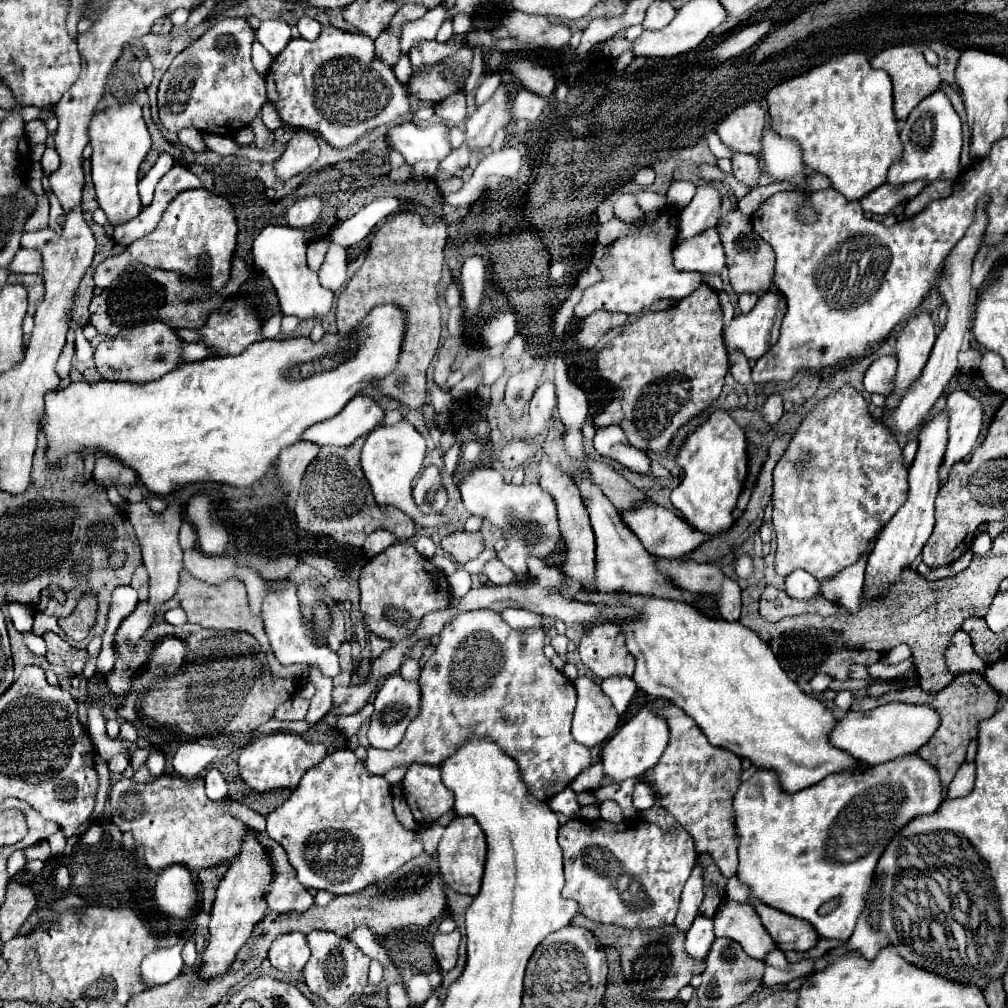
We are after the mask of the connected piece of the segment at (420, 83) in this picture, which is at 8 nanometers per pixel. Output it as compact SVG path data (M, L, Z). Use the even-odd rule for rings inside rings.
M461 48L461 52L445 60L445 64L437 64L437 68L421 72L421 76L411 76L409 92L419 100L429 100L433 104L445 100L457 90L463 90L471 70L471 58L473 50Z

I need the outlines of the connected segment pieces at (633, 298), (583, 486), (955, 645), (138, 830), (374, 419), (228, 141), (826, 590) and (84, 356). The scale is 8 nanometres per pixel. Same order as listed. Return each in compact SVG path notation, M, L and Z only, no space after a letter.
M665 208L665 212L651 224L637 224L633 236L623 236L615 240L609 248L609 258L597 262L597 268L603 274L599 284L589 286L583 292L583 300L575 306L575 314L569 322L569 330L575 324L593 314L595 310L609 310L609 312L623 312L623 314L641 314L659 298L673 298L683 300L689 296L697 286L703 282L701 274L697 272L677 272L671 262L673 240L677 234L677 212Z
M579 470L575 476L575 482L581 490L581 496L585 500L585 508L591 518L591 526L597 538L597 550L595 550L595 590L597 592L627 592L627 594L643 594L643 596L661 596L667 600L687 602L693 604L701 596L695 592L687 592L677 588L659 568L657 558L649 554L643 544L635 538L635 534L621 522L617 508L609 502L607 496L599 494L597 488L589 484L589 476L585 476L585 470Z
M963 630L953 634L945 650L945 664L953 674L967 674L967 672L983 674L987 668L987 664L973 652L971 640Z
M159 776L157 782L137 784L119 780L111 794L111 820L121 832L131 832L135 842L143 846L145 862L153 872L161 872L171 864L185 864L191 870L231 864L239 854L245 836L253 830L225 810L225 800L213 802L205 794L203 778L191 782L181 776Z
M355 396L333 418L309 426L301 434L301 440L313 442L317 446L349 446L359 436L377 428L383 414L385 412L371 398Z
M207 134L205 142L209 146L209 150L217 152L219 156L235 156L239 152L239 146L235 144L233 138L229 136L217 136L217 134Z
M859 560L857 564L853 564L853 568L847 568L841 576L821 582L821 590L823 596L835 604L841 604L845 608L849 608L851 612L859 610L859 600L861 600L861 592L863 592L863 574L865 574L865 562L867 560Z
M81 326L75 330L75 350L76 357L80 361L87 361L93 358L94 350L89 341L85 340Z

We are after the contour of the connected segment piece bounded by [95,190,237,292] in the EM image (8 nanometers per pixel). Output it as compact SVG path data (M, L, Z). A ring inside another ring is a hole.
M185 190L177 194L175 200L169 204L155 232L139 238L123 254L108 257L95 268L95 286L107 288L127 266L139 262L149 268L171 270L175 274L183 274L189 278L207 276L201 280L207 282L211 292L221 292L229 280L235 244L237 244L237 222L231 204L225 198L207 190ZM201 258L209 260L209 274L197 274Z

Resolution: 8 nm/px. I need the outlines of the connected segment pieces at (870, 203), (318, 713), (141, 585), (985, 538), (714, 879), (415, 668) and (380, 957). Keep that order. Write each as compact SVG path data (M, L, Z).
M917 180L917 182L913 182L913 184L903 184L903 186L899 186L899 188L891 188L891 186L887 186L887 184L883 184L883 186L879 186L877 190L873 190L871 194L865 196L865 198L861 200L861 206L863 206L863 210L867 210L867 212L883 214L883 216L885 216L885 214L893 212L897 206L913 200L917 194L923 192L925 186L927 186L927 184L921 182L921 180Z
M309 668L309 680L317 686L317 692L315 692L313 700L311 700L311 706L309 706L309 712L307 712L307 722L309 724L315 724L333 706L333 698L331 698L333 680L327 678L327 676L323 678L317 668Z
M143 564L135 570L133 580L131 580L131 586L139 592L139 600L145 600L145 596L147 596L147 586L149 586L149 578L147 578L147 570L143 568Z
M983 532L983 534L979 534L979 536L973 540L971 550L973 550L975 554L987 554L987 552L991 550L991 544L993 544L991 536L989 536L987 532Z
M701 854L699 864L703 868L703 890L705 890L705 898L703 898L703 904L699 908L699 914L713 918L719 904L725 900L727 878L723 878L721 872L717 872L717 866L713 864L711 856Z
M405 660L405 664L401 666L401 670L399 670L399 674L405 678L405 680L419 680L419 670L421 670L421 666L419 666L419 662L417 660Z
M361 928L361 930L353 932L353 934L349 936L349 940L353 940L353 942L355 942L355 944L357 944L369 958L377 960L383 968L387 968L387 966L391 964L387 952L381 948L381 944L375 940L375 936L367 932L367 928Z

